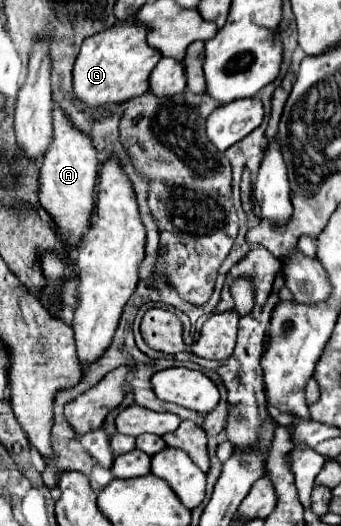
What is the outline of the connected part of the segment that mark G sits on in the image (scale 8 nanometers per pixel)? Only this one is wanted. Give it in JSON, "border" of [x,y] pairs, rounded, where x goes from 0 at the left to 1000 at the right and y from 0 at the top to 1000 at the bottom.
{"border":[[[367,40],[331,48],[273,70],[243,78],[238,101],[214,131],[214,169],[220,181],[267,200],[331,200],[361,196],[384,184],[408,184],[437,173],[437,143],[472,112],[472,101],[431,82],[431,48],[413,40]]]}

